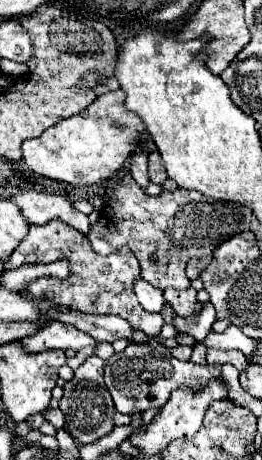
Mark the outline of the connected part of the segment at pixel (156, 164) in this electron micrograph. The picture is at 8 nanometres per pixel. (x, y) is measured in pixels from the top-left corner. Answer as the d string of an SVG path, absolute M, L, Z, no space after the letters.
M156 150L150 152L150 156L148 156L148 174L150 174L150 180L154 184L164 184L164 180L168 178L166 170L162 166L162 158L160 158L160 154Z

